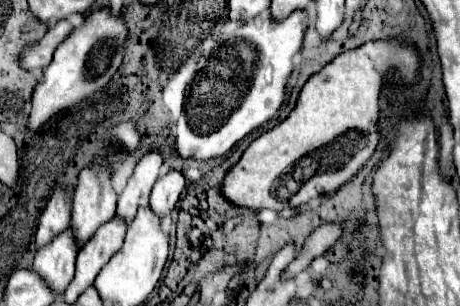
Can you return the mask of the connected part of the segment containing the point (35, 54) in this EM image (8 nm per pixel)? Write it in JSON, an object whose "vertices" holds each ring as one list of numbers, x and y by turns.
{"vertices":[[58,21,54,27,50,27,48,33,36,45,28,47,22,53,22,57,20,57,22,67,26,67,26,69,34,69,34,67,46,69,52,61,52,53,68,37,70,31,72,31,72,23,68,23,68,21]]}

